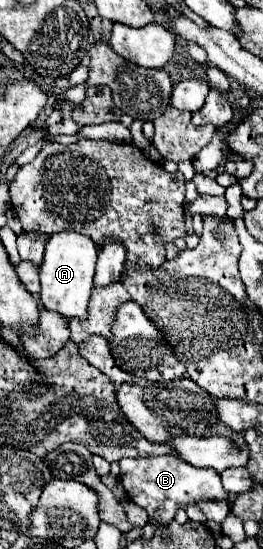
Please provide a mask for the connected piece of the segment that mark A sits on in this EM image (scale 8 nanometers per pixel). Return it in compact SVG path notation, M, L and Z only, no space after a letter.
M57 232L47 240L45 256L39 268L39 280L41 280L41 304L61 314L63 318L87 318L89 308L89 296L93 290L93 274L95 274L95 260L97 260L97 246L91 242L91 238L85 238L83 234L75 232Z

